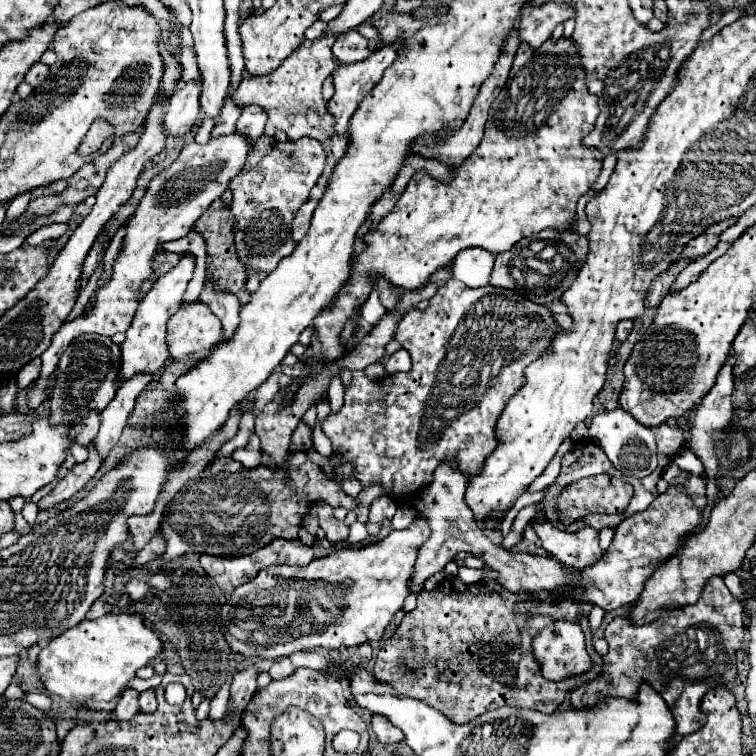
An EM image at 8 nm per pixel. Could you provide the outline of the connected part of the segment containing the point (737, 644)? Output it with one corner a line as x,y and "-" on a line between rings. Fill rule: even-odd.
709,578
695,604
663,610
651,624
633,626
627,616
613,618
605,628
609,652
603,656
603,674
571,692
571,706
579,710
593,708
599,700
611,696
635,700
639,686
645,682
669,706
675,718
675,734
691,734
705,724
705,714
699,708
705,692
735,680
735,650
743,646
745,636
747,628
743,626
741,602
731,596
723,578
-
597,682
603,682
603,686
597,686

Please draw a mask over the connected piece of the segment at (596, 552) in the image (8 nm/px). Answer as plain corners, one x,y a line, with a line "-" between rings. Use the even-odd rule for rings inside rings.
535,518
531,520
531,524
535,524
535,532
543,542
545,550
565,566
587,568
603,556
599,548
599,532
593,528
583,528
573,534
555,528
549,518
545,518
545,526
539,526

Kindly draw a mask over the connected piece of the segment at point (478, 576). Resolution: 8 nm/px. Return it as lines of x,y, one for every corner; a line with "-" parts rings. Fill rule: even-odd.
466,566
459,567
458,574
459,578
466,584
477,583
482,580
483,573
491,568
485,566
482,569
471,569

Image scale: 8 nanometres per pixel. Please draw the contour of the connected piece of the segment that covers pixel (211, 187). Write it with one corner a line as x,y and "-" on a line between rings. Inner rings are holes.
241,132
213,138
207,144
191,142
191,144
183,146
179,158
167,170
163,170
159,176
155,176
151,180
147,194
143,196
143,200
137,206
135,218
127,226
127,236
123,242
125,248
115,260
113,278
109,280
109,284
105,288
99,290
95,308
87,316
79,316
77,320
63,324
63,328
59,328
59,332
55,334
51,348
47,348
47,352
43,352
41,376
35,382
33,390
27,392
27,406
31,410
37,410
43,404
43,400
47,396
47,380
55,372
59,358
63,356
63,352
67,350
67,346
71,344
71,340
75,336
87,334
87,332
95,332
101,336
113,336
113,334
125,332
129,328
133,314
137,310
137,304
139,304
137,290
145,280
151,278
151,272
153,272
151,260
155,258
159,246
169,240
179,240
191,232
195,220
211,206
213,200
217,200
229,188
231,178
235,178
243,170
251,150
253,150
253,146
247,142
245,134
241,134

